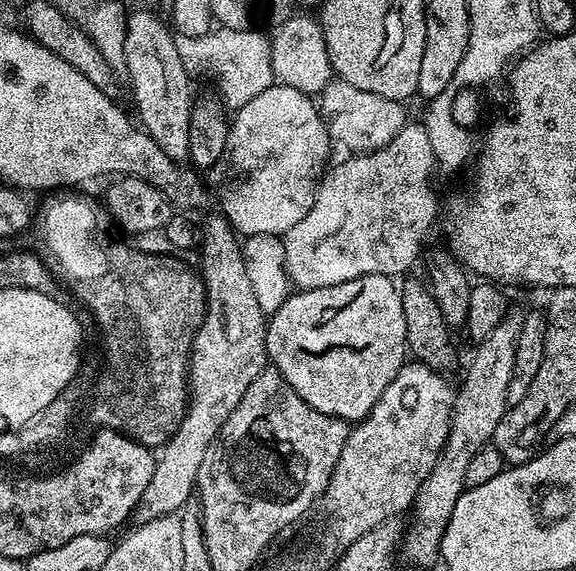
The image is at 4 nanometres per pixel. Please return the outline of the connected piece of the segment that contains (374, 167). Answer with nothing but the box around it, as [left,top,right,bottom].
[283,121,437,291]

